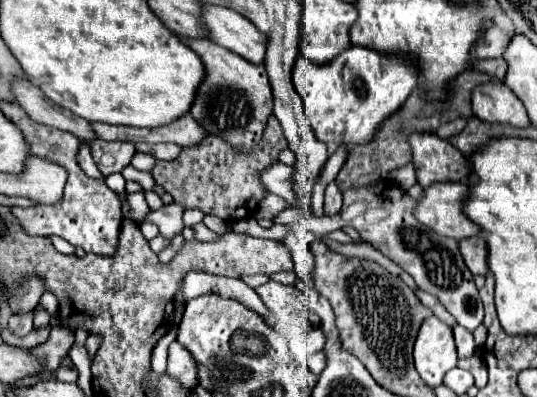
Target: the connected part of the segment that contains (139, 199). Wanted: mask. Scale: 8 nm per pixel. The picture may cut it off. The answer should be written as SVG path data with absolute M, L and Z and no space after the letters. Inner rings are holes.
M140 190L140 192L134 192L134 194L128 194L128 200L130 200L130 206L132 206L132 216L136 216L138 218L138 224L140 224L140 220L142 220L142 216L150 210L148 208L148 204L146 204L146 198L144 198L144 190Z

